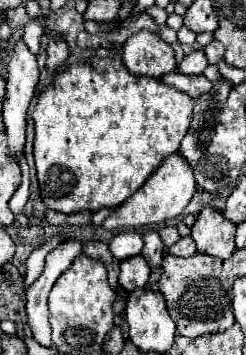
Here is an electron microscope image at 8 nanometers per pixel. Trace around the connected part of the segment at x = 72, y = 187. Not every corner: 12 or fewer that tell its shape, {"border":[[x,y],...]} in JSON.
{"border":[[72,63],[32,113],[42,201],[118,207],[180,149],[194,99]]}

